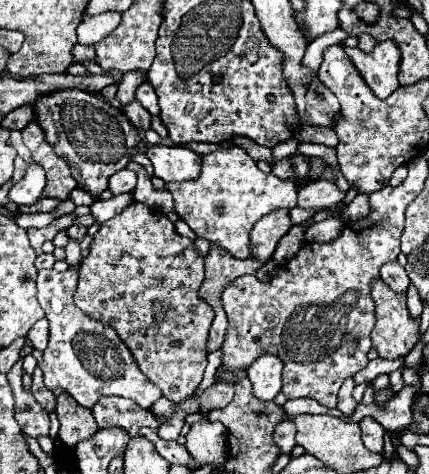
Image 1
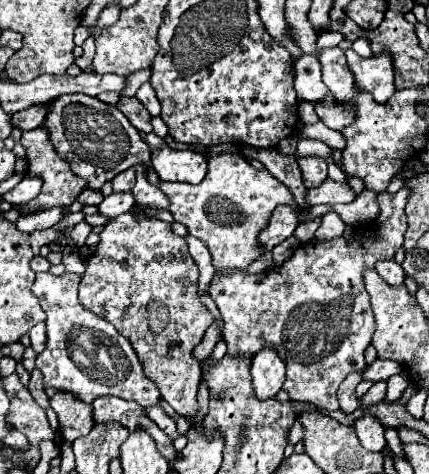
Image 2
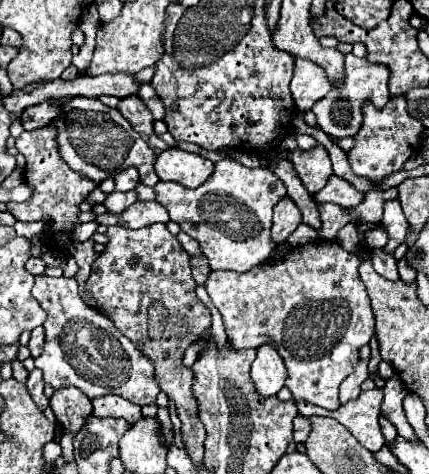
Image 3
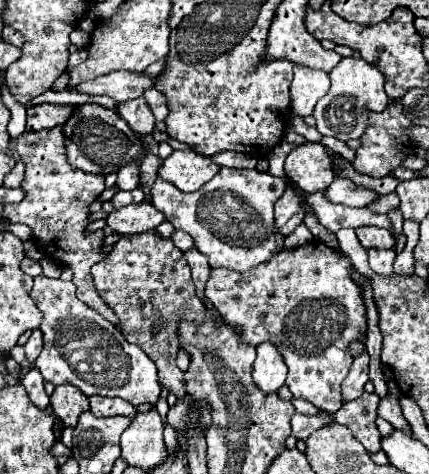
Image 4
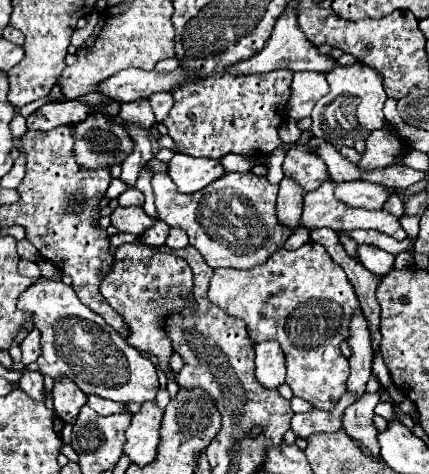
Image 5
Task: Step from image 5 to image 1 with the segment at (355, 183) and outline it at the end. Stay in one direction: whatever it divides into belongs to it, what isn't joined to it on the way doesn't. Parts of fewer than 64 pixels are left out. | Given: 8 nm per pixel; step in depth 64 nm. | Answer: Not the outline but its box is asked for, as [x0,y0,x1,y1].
[298,178,344,210]

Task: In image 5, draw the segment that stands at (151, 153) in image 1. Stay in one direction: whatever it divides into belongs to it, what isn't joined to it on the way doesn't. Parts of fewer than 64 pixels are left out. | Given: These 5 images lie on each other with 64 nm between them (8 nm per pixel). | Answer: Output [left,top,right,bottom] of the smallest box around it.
[168,152,224,194]

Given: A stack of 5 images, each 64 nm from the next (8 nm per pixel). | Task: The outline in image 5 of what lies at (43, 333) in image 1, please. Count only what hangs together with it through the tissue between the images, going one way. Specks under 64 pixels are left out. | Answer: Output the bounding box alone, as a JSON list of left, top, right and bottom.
[20,328,40,364]

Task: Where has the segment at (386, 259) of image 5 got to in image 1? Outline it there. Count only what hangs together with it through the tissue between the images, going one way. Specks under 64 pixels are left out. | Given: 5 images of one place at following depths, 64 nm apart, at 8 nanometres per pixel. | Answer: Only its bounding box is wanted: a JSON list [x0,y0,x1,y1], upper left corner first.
[380,262,410,294]

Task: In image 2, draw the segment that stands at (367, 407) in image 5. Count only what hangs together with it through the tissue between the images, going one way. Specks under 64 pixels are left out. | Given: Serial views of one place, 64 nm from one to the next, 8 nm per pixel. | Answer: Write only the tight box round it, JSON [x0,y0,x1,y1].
[352,380,386,452]

